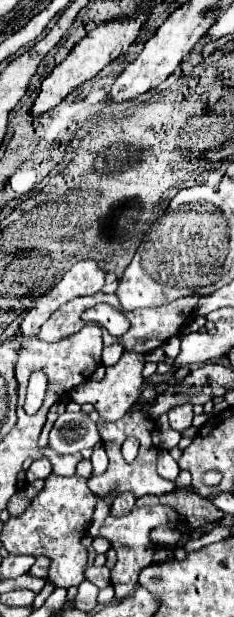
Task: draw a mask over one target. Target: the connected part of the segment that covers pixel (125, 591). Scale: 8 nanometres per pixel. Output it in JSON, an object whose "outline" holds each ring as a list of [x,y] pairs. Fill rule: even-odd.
{"outline":[[[165,505],[133,507],[133,511],[123,515],[123,517],[107,515],[107,519],[103,521],[103,525],[99,529],[99,535],[107,539],[117,553],[117,563],[111,569],[111,585],[115,589],[117,599],[123,599],[123,597],[131,595],[135,591],[139,571],[143,567],[147,567],[149,563],[153,563],[153,553],[157,551],[157,547],[151,543],[149,531],[159,527],[159,525],[177,525],[177,523],[185,525],[185,517],[181,517],[177,511],[173,511],[171,507],[165,507]]]}

